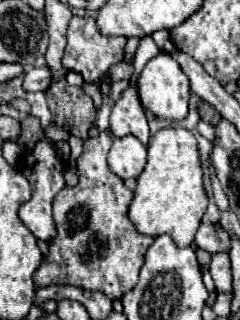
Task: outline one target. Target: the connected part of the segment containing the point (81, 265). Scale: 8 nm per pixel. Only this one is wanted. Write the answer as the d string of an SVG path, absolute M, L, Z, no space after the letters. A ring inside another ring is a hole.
M104 130L96 140L84 142L84 152L78 158L78 184L64 188L54 198L54 220L58 236L50 244L48 260L34 274L36 288L52 284L68 284L84 290L98 290L110 300L120 298L138 282L144 254L154 242L152 236L140 234L128 218L128 206L134 198L106 162L112 146L110 132Z

